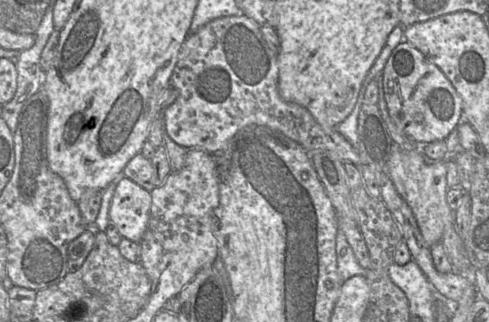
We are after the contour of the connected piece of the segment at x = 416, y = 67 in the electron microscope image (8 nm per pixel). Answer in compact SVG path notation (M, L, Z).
M400 42L390 53L381 74L386 108L392 121L417 144L446 139L459 125L463 115L463 100L444 73L430 63L408 42Z

